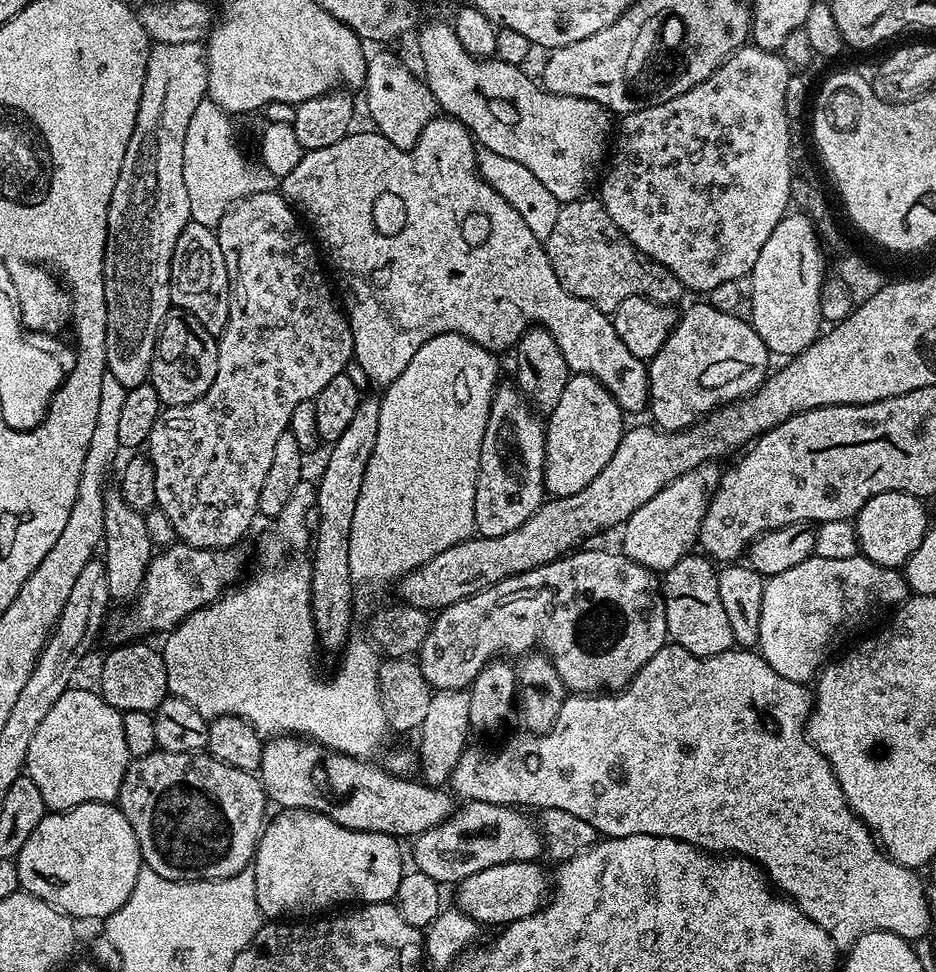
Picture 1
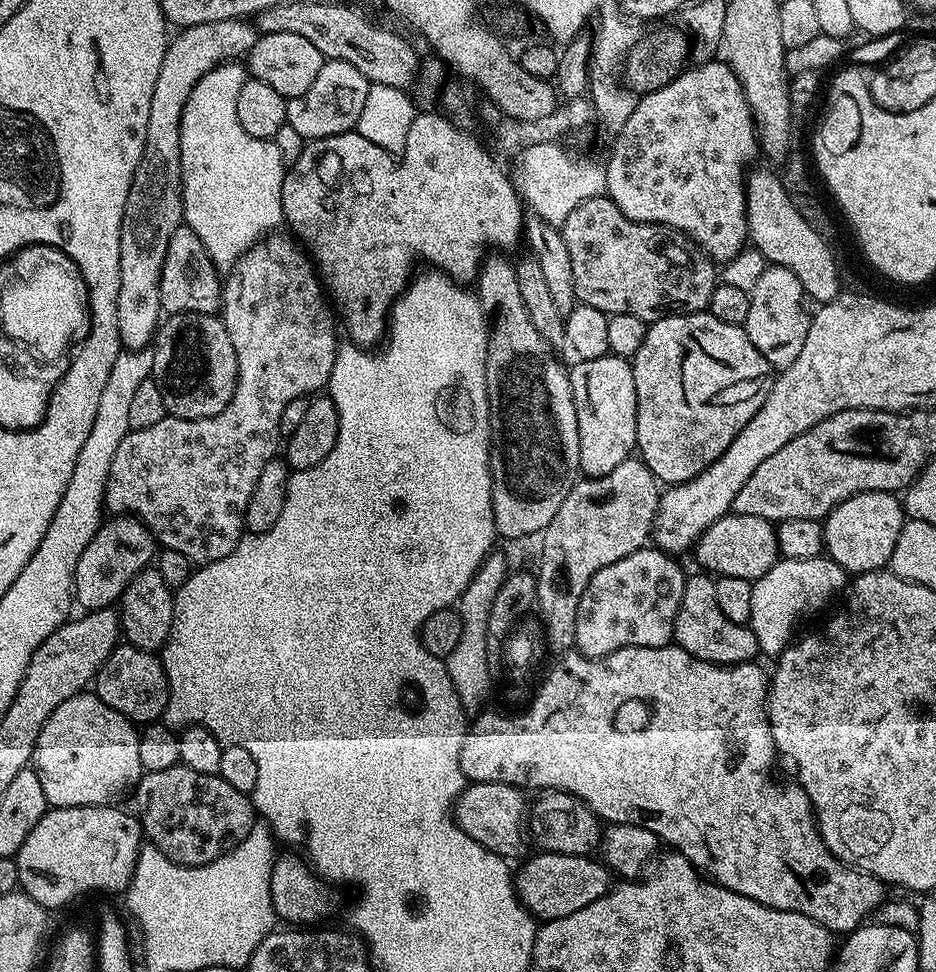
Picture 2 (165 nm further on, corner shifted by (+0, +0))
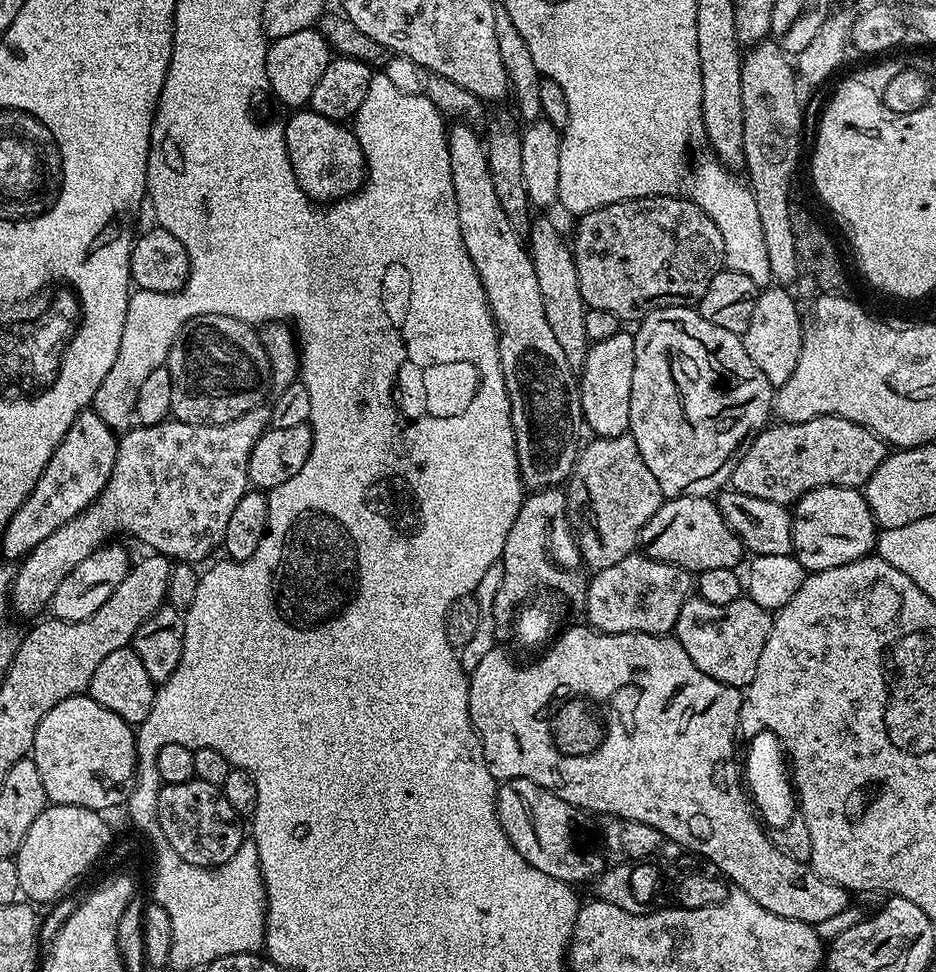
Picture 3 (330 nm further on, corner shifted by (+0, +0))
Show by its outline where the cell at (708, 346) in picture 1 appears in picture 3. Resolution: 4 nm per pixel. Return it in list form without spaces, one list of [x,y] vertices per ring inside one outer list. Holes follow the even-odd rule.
[[[695,307],[686,308],[659,308],[654,310],[648,316],[639,321],[634,335],[634,382],[630,386],[630,422],[628,423],[628,432],[638,442],[638,454],[642,454],[642,462],[646,462],[646,470],[654,474],[658,481],[658,490],[661,497],[673,500],[683,496],[712,496],[719,493],[721,489],[729,483],[726,478],[708,478],[706,474],[712,474],[720,464],[722,468],[734,468],[736,460],[733,457],[746,454],[750,450],[752,439],[759,432],[763,432],[769,423],[768,415],[771,417],[774,412],[774,385],[750,362],[750,354],[746,354],[746,346],[743,339],[737,333],[730,330],[722,330],[722,326],[714,326],[714,322],[706,322],[702,314]]]

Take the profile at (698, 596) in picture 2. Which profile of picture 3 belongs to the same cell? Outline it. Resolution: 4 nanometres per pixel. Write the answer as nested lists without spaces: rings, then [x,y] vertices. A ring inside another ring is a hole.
[[[692,594],[682,606],[682,614],[678,614],[674,635],[682,650],[690,654],[690,662],[694,662],[694,666],[698,666],[702,674],[710,674],[710,678],[718,682],[744,690],[756,677],[758,658],[762,658],[762,650],[766,647],[766,638],[772,629],[773,619],[773,613],[769,609],[758,606],[758,602],[747,598],[728,602],[726,606],[714,606],[714,602],[706,602],[698,594]]]

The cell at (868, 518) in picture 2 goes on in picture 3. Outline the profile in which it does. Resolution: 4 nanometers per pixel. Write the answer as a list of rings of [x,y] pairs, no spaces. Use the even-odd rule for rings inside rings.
[[[826,486],[812,490],[797,500],[792,513],[792,555],[809,573],[830,570],[834,566],[846,566],[846,562],[854,562],[869,555],[876,547],[878,525],[872,516],[870,506],[866,502],[863,491],[859,488],[839,488]]]

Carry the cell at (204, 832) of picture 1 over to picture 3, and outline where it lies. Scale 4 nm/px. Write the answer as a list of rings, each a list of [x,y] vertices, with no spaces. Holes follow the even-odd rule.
[[[194,779],[190,782],[178,782],[177,784],[165,784],[158,794],[158,822],[162,826],[162,834],[166,834],[166,842],[178,850],[178,854],[193,863],[194,866],[203,868],[216,868],[225,864],[238,850],[238,846],[246,839],[246,828],[242,825],[242,817],[236,813],[234,806],[226,802],[226,794],[223,787],[210,782],[202,782]]]

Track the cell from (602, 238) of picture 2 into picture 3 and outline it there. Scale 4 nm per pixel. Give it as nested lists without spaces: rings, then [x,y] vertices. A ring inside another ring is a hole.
[[[647,196],[637,200],[614,202],[579,217],[576,237],[570,240],[576,259],[578,286],[588,308],[610,310],[621,321],[633,322],[659,308],[686,308],[699,305],[714,274],[725,267],[722,230],[714,226],[714,218],[693,200],[679,196]]]

